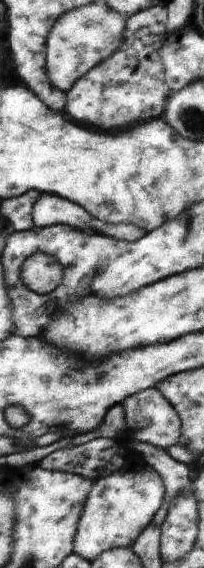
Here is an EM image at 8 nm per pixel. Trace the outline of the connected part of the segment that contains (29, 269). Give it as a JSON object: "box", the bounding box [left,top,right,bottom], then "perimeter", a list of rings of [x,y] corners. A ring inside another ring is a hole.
{"box":[23,255,62,295],"perimeter":[[[33,255],[23,265],[23,279],[27,279],[30,291],[46,295],[52,293],[62,283],[62,268],[49,255]]]}

